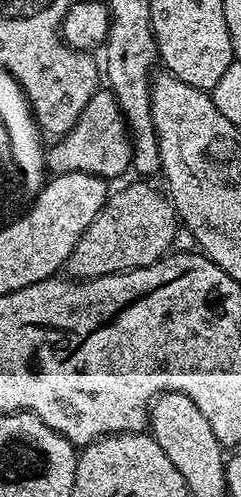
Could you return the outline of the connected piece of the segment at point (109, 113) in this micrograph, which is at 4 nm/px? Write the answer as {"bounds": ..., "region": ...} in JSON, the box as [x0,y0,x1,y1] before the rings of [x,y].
{"bounds":[47,89,134,181],"region":[[[101,89],[86,105],[82,117],[70,129],[67,135],[57,138],[56,143],[47,152],[47,166],[53,172],[86,171],[91,175],[99,175],[105,181],[112,181],[115,175],[132,167],[132,150],[134,139],[130,134],[130,126],[120,110],[115,95],[111,90]]]}

